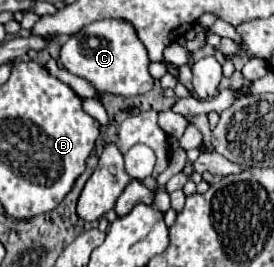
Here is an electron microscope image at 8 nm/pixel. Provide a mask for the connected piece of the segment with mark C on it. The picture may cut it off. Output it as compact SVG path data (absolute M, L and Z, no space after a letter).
M103 19L83 27L77 35L71 35L69 41L63 45L61 63L69 73L89 81L95 89L97 99L101 99L103 95L135 97L151 91L153 87L153 77L149 75L147 49L137 39L133 25L127 21Z

